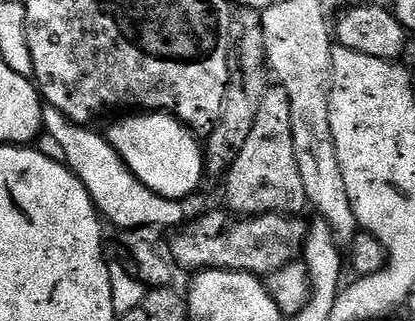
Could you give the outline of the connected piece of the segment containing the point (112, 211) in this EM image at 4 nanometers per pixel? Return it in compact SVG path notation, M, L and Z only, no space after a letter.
M47 106L43 111L43 130L61 144L65 152L65 165L85 184L96 210L108 223L119 226L120 231L141 229L142 226L179 228L184 225L182 201L166 198L141 184L137 176L124 164L102 133L95 128L78 126L70 122L57 108Z

